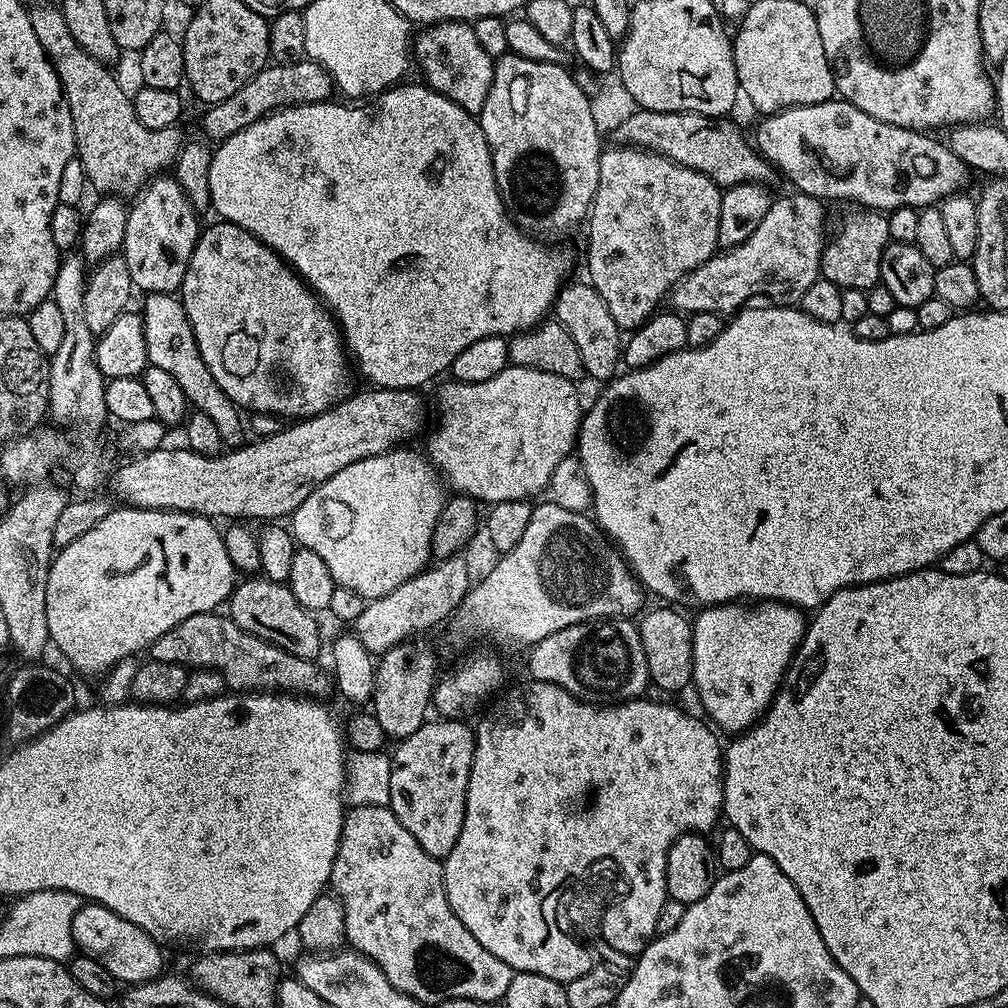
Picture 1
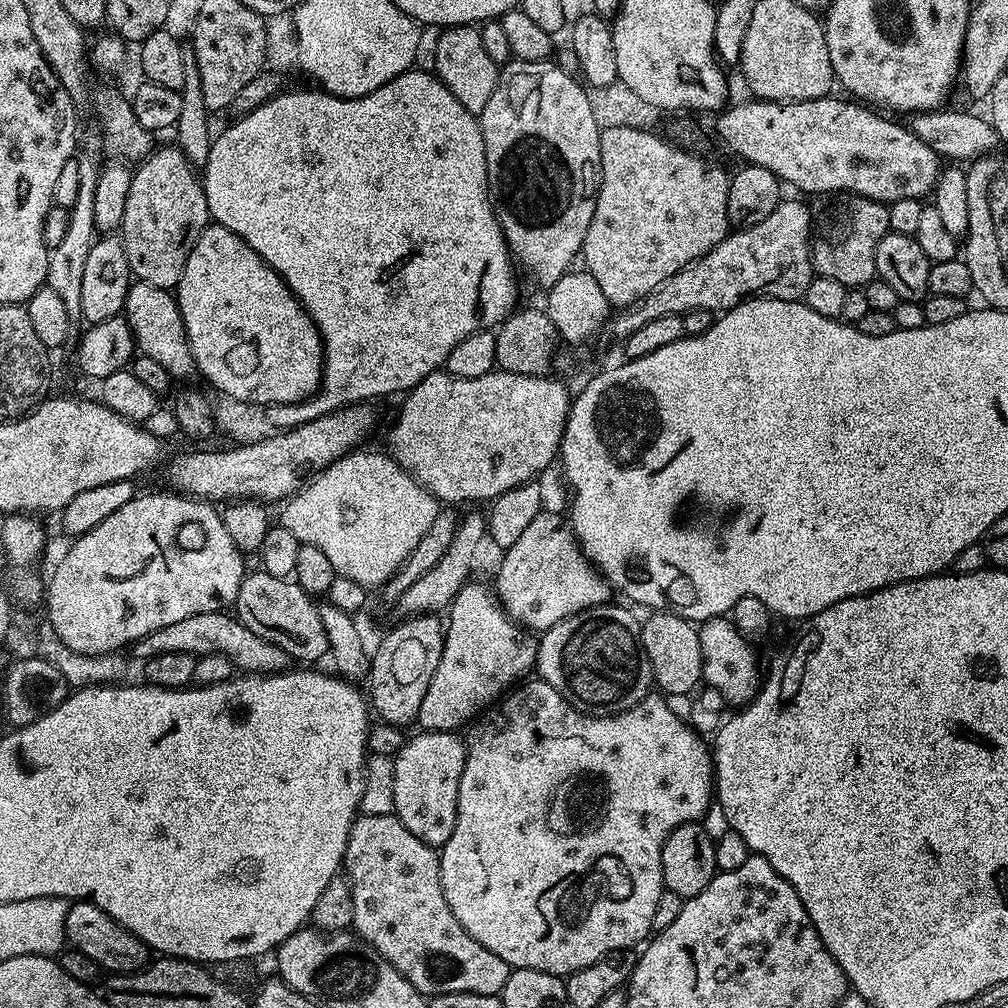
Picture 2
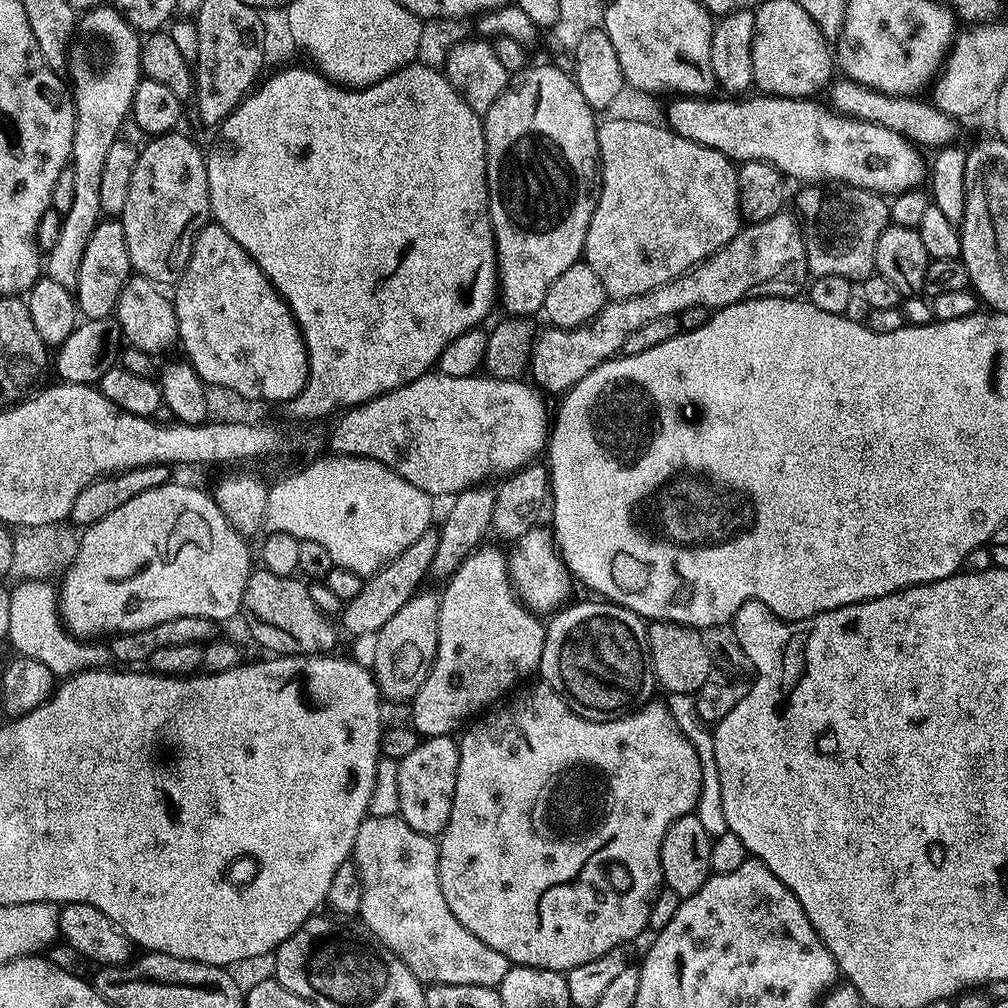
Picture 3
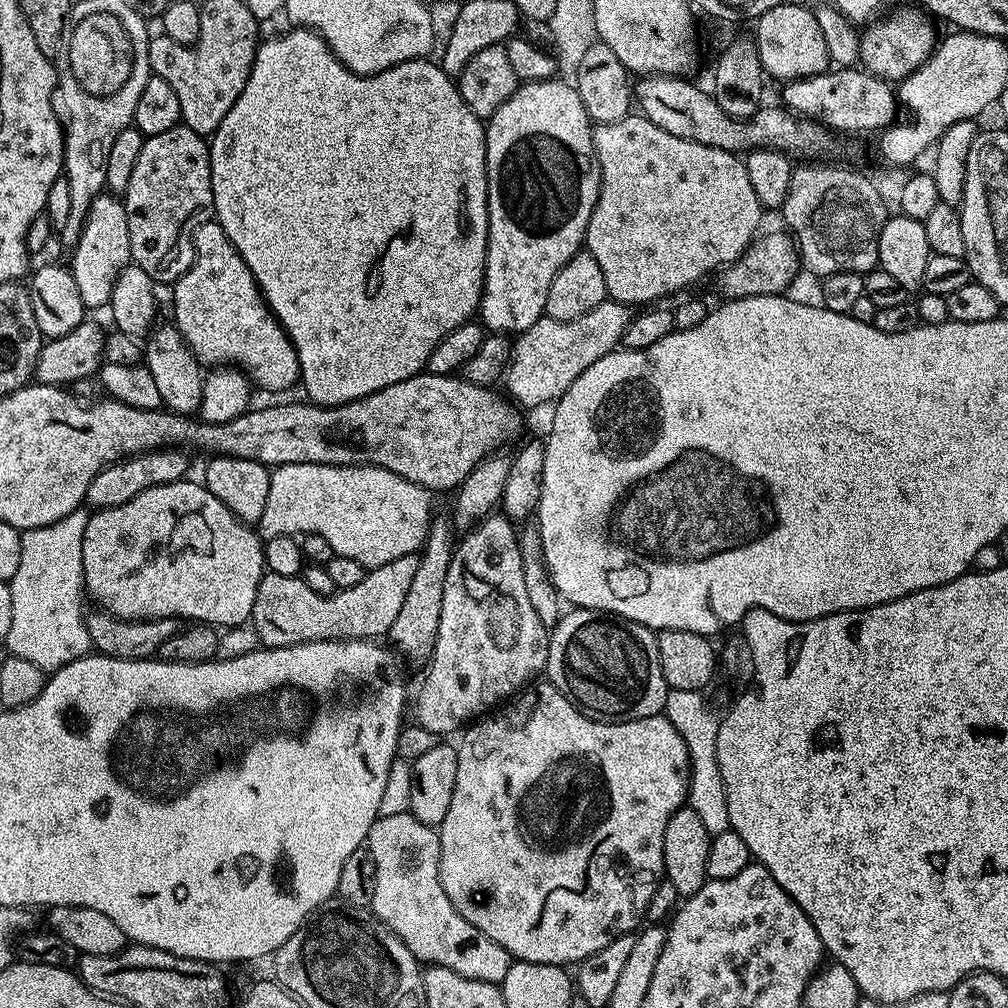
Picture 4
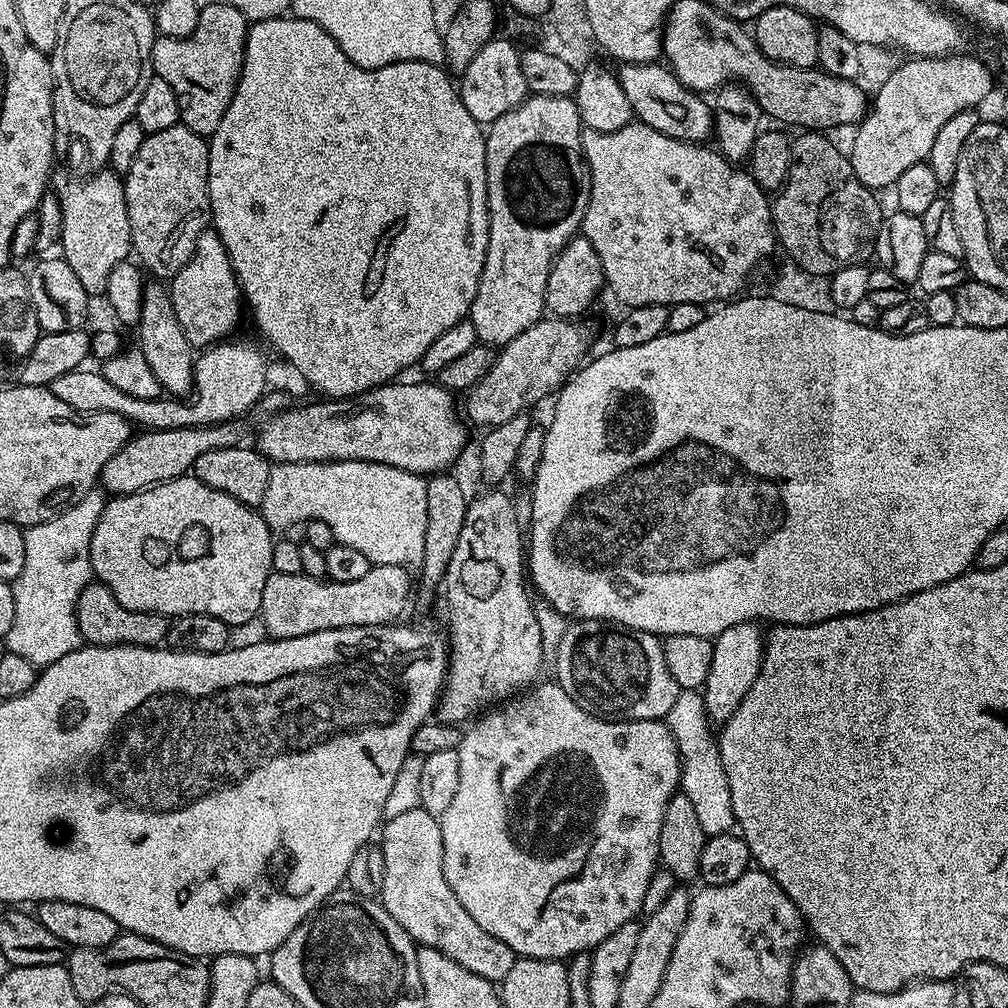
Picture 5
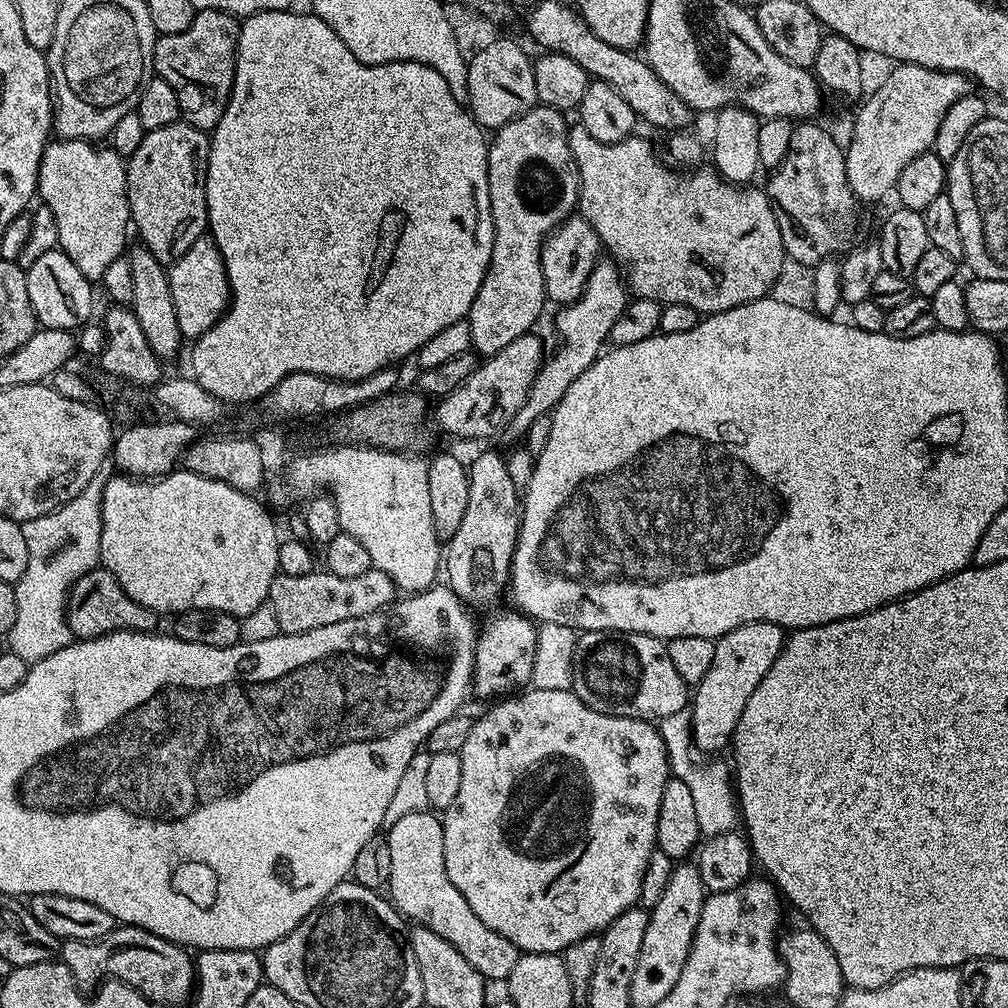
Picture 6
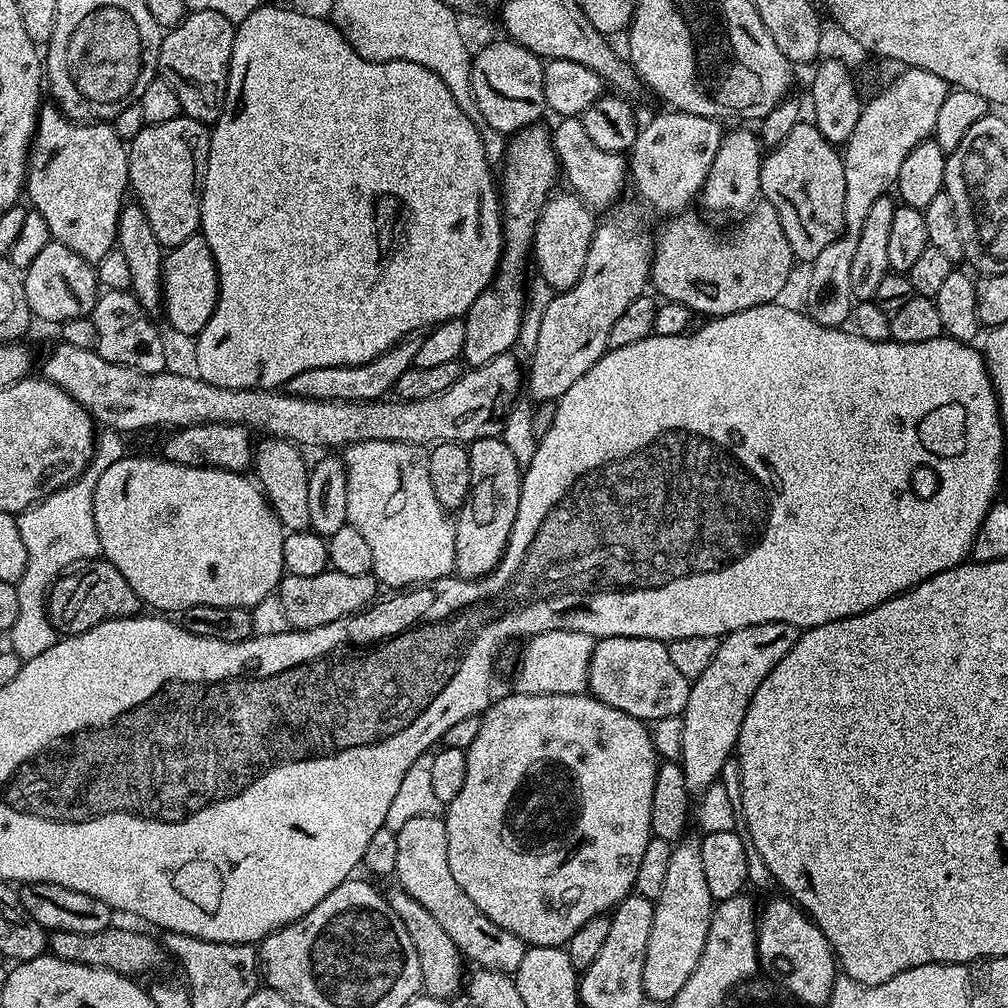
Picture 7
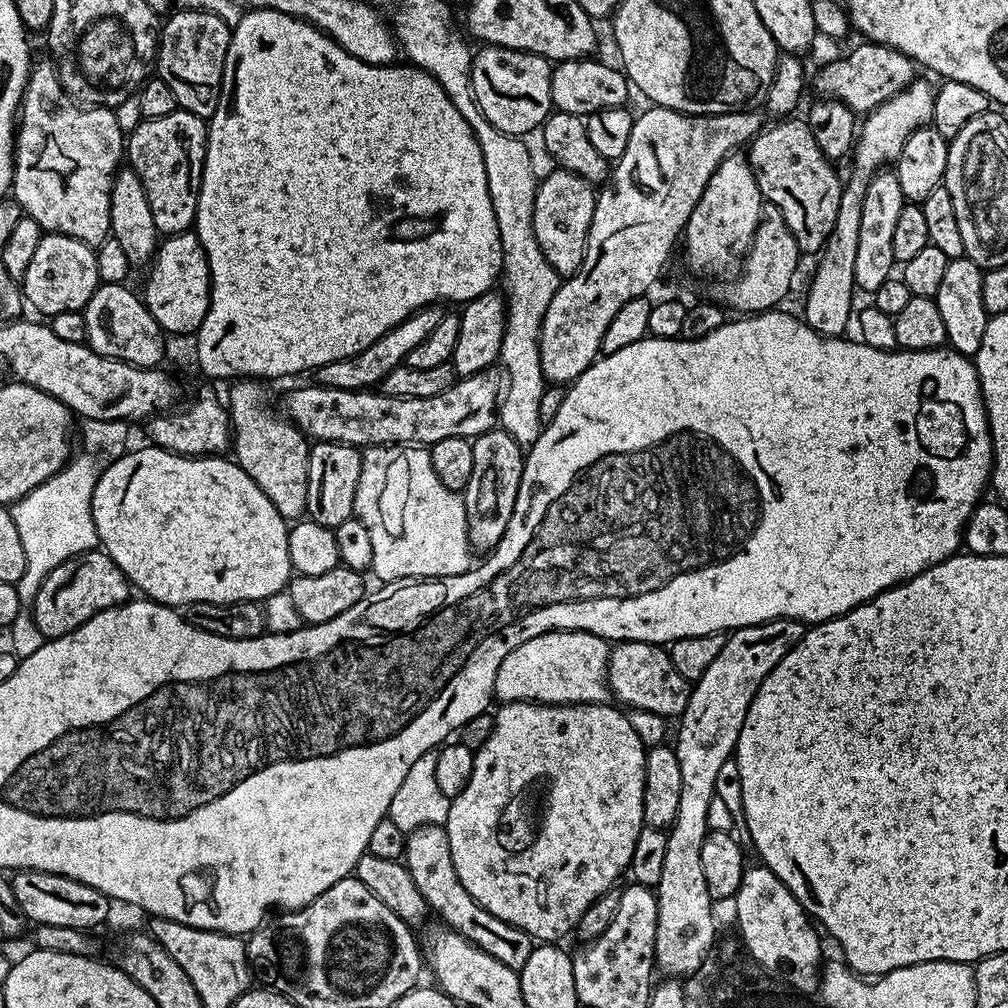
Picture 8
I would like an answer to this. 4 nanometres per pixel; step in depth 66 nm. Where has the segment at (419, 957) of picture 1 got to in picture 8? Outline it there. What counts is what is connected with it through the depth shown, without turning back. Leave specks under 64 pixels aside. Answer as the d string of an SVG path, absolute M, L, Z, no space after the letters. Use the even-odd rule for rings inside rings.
M441 825L422 826L418 830L407 833L402 863L408 869L410 878L414 878L414 886L418 886L422 898L426 898L429 909L433 913L436 911L448 923L445 925L451 931L462 934L462 938L466 938L471 944L484 950L486 954L498 958L498 962L506 962L506 966L517 970L526 966L526 958L530 958L534 947L532 937L526 934L526 930L518 930L518 926L510 926L510 922L502 922L502 918L494 918L494 914L490 914L490 910L478 906L478 902L474 902L474 898L470 898L470 894L466 894L466 886L462 886L462 882L458 882L458 870L454 870L454 858L450 858L447 831Z

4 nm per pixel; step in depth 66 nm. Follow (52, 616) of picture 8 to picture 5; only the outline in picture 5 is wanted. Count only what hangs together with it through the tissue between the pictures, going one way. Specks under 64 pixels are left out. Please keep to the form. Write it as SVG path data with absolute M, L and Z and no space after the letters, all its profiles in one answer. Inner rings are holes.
M93 582L85 586L82 594L78 594L76 603L76 621L80 631L80 639L85 645L129 644L143 648L155 648L163 645L168 639L169 617L153 612L135 612L126 610L118 598L105 584Z

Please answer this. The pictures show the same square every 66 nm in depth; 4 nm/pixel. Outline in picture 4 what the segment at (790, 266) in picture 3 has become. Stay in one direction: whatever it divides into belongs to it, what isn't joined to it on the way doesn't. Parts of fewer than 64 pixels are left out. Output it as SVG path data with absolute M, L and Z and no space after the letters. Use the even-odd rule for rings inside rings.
M787 231L768 232L757 235L734 263L725 264L715 277L716 288L721 297L741 300L744 296L778 296L789 291L796 271L801 271L800 254L796 251L796 242ZM607 299L594 306L590 314L582 314L582 318L574 318L570 322L558 322L549 316L541 316L534 326L515 337L502 377L503 391L524 410L536 408L539 404L551 405L559 400L578 374L590 370L598 358L606 358L606 354L617 351L633 315L629 305Z

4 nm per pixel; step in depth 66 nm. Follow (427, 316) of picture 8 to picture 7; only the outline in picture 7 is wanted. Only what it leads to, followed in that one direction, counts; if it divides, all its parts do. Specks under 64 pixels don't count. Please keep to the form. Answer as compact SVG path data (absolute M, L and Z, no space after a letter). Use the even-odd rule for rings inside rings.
M409 338L365 364L314 366L314 370L302 370L302 374L294 374L294 378L288 380L286 391L290 396L311 400L341 400L363 404L371 400L383 400L395 389L398 378L402 378L402 374L414 366L414 354L418 354L419 345L419 339Z

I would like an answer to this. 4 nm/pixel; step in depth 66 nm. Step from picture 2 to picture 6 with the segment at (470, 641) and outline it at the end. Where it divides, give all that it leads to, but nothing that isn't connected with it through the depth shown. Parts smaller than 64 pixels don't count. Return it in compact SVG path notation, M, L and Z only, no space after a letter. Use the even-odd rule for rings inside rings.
M484 452L469 465L468 505L458 526L458 530L446 544L447 587L469 606L488 604L500 596L500 591L507 589L512 575L512 559L516 549L516 539L520 533L520 494L510 479L505 457L496 452ZM507 611L494 613L485 624L483 621L479 629L472 671L472 692L475 695L504 698L523 689L531 681L536 653L537 625L522 612Z

